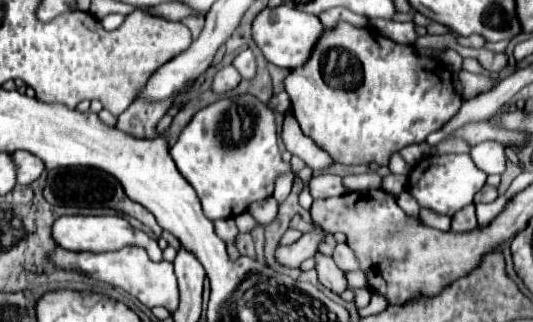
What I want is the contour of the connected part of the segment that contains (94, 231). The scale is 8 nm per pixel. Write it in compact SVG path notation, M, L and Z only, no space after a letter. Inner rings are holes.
M69 214L69 216L59 216L53 226L51 226L53 240L65 248L65 250L75 250L75 252L105 252L105 250L119 250L129 244L143 246L153 262L163 260L163 252L157 244L157 240L149 238L145 232L135 230L125 218L121 216L79 216L79 214Z

